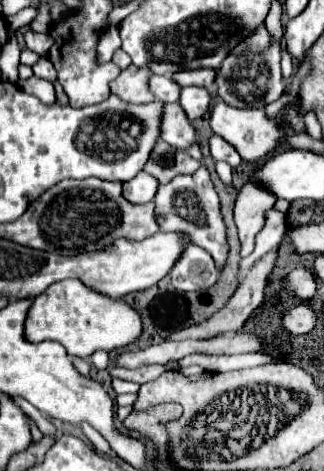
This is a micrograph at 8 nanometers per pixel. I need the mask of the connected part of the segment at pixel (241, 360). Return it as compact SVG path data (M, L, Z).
M195 353L195 355L185 355L183 361L179 361L179 367L201 365L207 371L233 371L233 369L245 369L245 367L273 363L273 361L279 361L279 359L273 359L271 355L265 355L265 353L247 353L247 355L207 355L207 353Z

